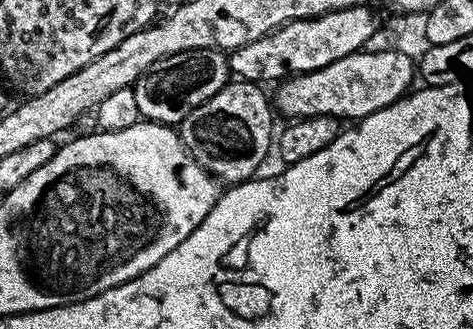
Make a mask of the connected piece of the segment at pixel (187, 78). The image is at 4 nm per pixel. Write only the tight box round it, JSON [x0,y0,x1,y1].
[132,50,231,127]

